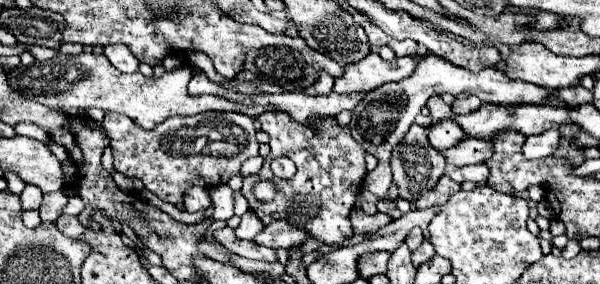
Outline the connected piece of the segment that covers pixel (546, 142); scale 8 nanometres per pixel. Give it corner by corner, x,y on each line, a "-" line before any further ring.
547,130
543,134
533,134
523,144
523,156
529,160
553,156
559,146
559,138
561,138
559,130

